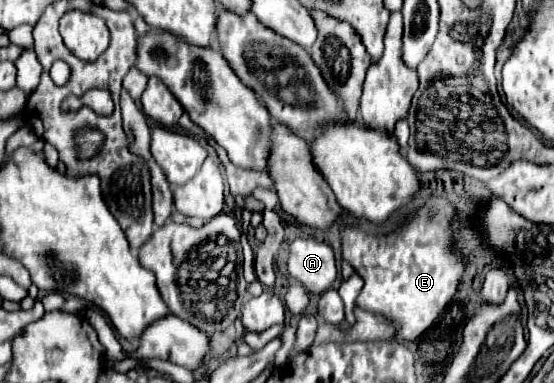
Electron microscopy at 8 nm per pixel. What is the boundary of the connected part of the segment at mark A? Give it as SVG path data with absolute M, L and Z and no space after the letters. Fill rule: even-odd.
M296 239L290 243L288 273L298 279L308 293L324 293L336 279L334 253L326 243L314 239Z

